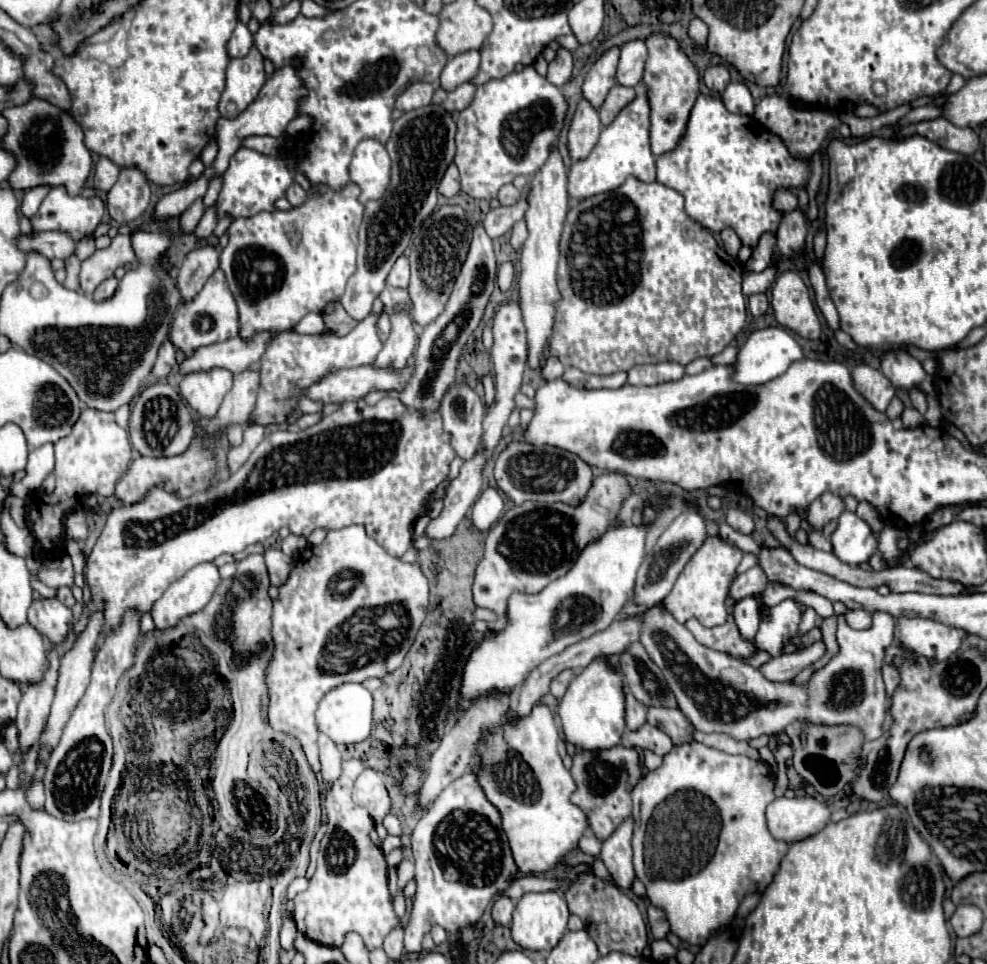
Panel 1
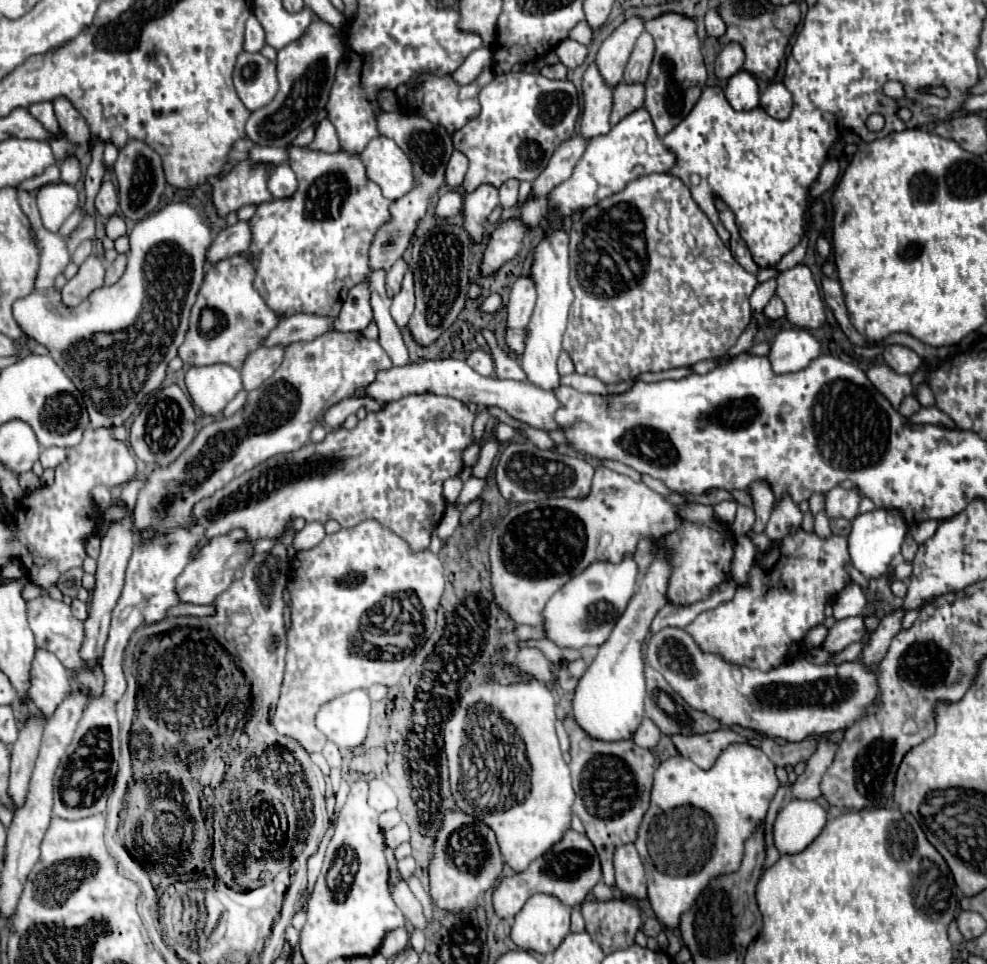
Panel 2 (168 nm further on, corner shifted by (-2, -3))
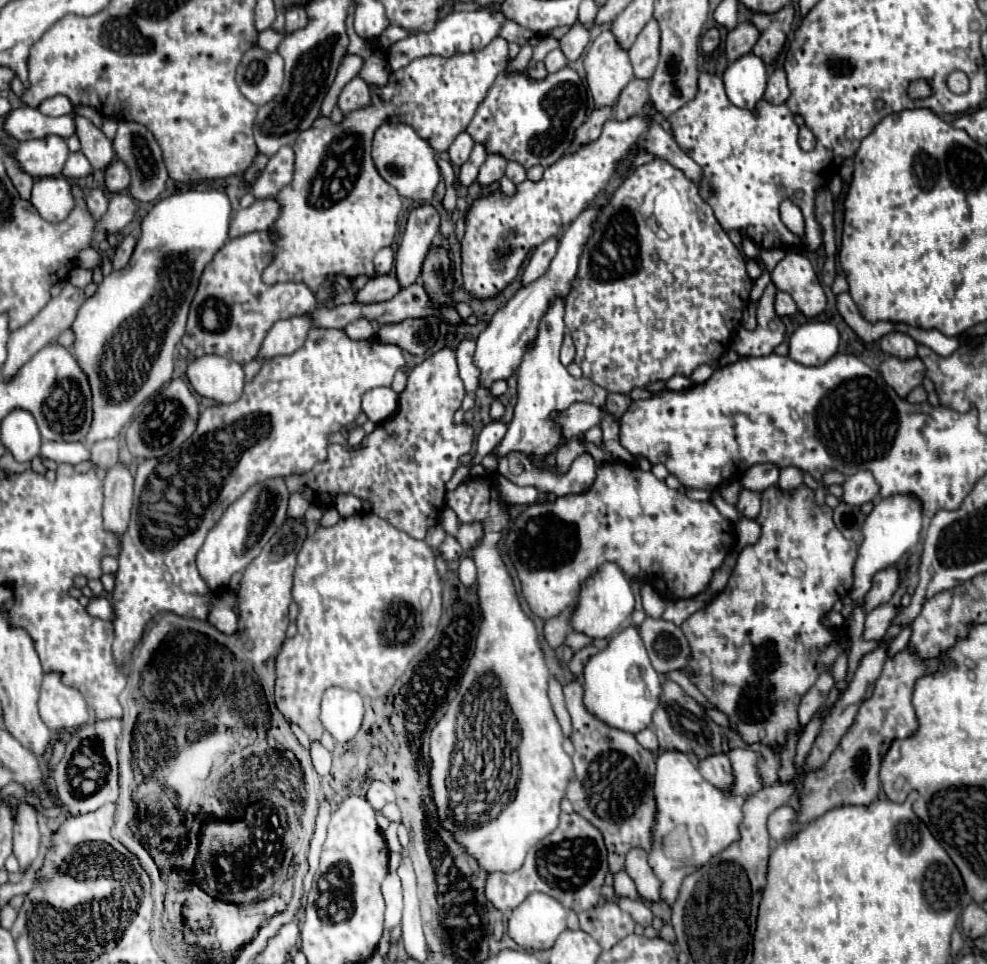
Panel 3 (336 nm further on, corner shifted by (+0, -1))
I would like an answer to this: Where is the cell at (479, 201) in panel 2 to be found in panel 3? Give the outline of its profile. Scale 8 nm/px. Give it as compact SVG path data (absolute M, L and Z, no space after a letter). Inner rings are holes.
M490 155L490 157L484 161L484 165L482 165L480 173L478 173L476 183L478 183L478 185L498 183L500 177L504 175L504 169L506 169L506 159L502 159L500 155Z

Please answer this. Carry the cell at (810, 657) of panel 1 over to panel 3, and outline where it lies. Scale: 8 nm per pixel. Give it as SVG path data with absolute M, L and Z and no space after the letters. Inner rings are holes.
M888 567L880 573L874 575L872 579L872 589L866 593L862 609L868 615L872 609L876 609L882 603L888 603L890 597L894 595L894 591L900 585L900 571L896 567Z

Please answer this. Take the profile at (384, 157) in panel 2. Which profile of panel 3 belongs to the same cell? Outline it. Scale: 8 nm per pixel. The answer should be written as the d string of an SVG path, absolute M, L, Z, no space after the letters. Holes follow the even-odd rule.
M382 123L372 141L372 159L386 183L390 183L400 197L412 201L428 201L440 181L436 165L436 151L404 123Z

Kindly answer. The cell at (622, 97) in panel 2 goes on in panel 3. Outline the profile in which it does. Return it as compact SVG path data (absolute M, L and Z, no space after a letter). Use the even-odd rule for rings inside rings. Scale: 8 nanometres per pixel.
M632 79L620 93L618 103L614 105L614 117L618 121L630 119L634 115L644 113L644 107L648 103L648 81L644 79Z

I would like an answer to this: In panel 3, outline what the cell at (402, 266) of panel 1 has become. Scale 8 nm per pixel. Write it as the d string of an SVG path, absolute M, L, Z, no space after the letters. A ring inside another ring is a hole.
M382 275L382 277L374 277L366 283L366 287L362 291L358 291L358 301L360 303L378 303L378 301L388 301L394 295L398 295L400 285L396 281L396 277L392 275Z

